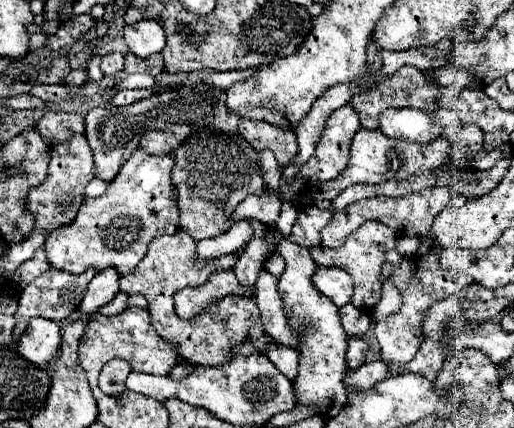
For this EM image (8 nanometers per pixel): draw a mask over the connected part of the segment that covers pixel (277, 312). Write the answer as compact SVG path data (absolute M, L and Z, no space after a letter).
M261 270L259 280L255 282L257 286L257 296L255 302L259 306L261 312L261 322L265 332L275 338L277 342L295 348L301 334L293 332L287 324L287 316L283 314L283 306L279 300L279 292L277 292L277 278L267 274L267 270Z

